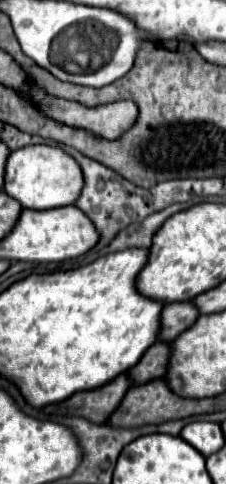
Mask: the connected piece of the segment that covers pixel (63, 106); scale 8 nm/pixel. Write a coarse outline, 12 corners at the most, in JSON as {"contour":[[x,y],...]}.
{"contour":[[34,91],[48,117],[118,139],[136,121],[132,101],[86,107]]}

